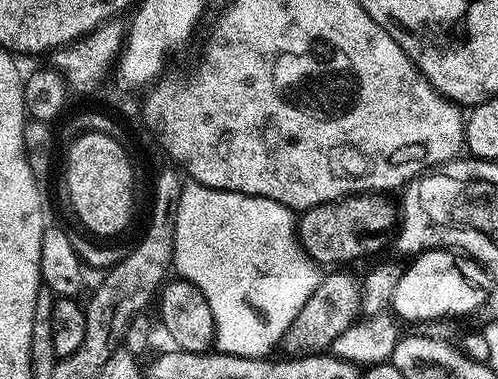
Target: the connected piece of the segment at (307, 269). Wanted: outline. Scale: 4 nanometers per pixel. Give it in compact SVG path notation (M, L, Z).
M191 181L185 182L176 206L171 266L179 278L193 283L209 302L216 326L215 350L221 355L251 359L273 354L272 346L283 340L286 329L302 313L302 305L306 305L322 278L321 268L297 238L297 220L292 208L261 195L243 195Z

